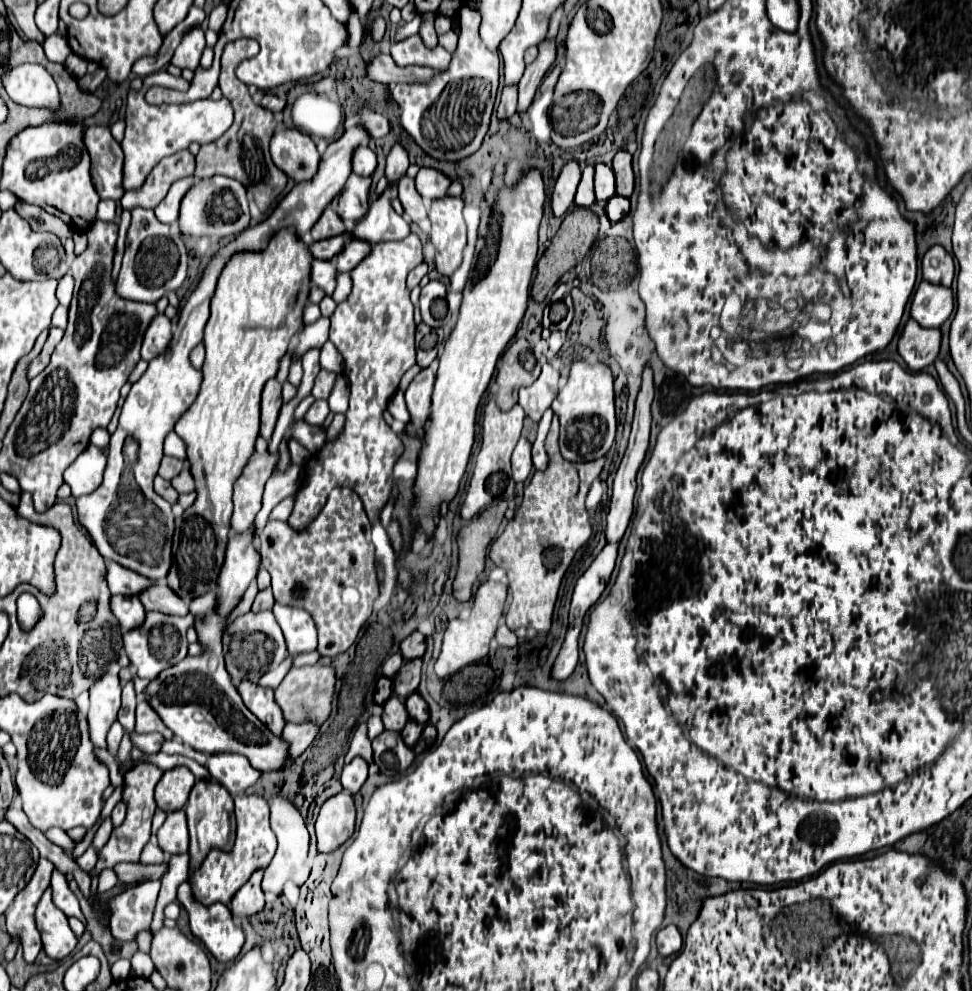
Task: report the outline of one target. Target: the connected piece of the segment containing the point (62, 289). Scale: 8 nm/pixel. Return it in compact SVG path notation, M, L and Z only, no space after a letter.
M65 273L57 285L57 299L61 305L67 307L71 303L71 295L73 295L73 277L71 273Z

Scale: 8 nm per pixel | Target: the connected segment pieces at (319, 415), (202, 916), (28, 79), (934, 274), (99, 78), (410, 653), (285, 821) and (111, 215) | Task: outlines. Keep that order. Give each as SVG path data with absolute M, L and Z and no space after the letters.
M315 401L311 407L309 407L309 411L305 413L305 423L309 423L309 425L323 425L323 421L325 421L325 417L329 415L329 405L327 405L327 401Z
M185 881L177 889L177 899L189 913L191 931L197 935L205 947L213 953L217 961L233 961L245 943L241 927L235 925L231 911L223 903L201 905L191 895L191 885Z
M23 63L7 69L1 75L7 95L21 105L29 107L57 107L59 91L53 77L45 67L35 63Z
M939 245L931 247L923 261L921 261L921 277L929 283L935 285L943 285L943 287L951 287L955 275L955 265L953 265L953 257Z
M99 67L94 73L87 73L85 76L79 78L78 84L83 90L94 93L106 77L106 70L103 67Z
M419 631L411 633L409 637L405 637L401 641L401 655L403 655L405 661L423 657L423 653L425 653L425 637Z
M273 795L269 801L271 807L271 829L277 835L279 847L271 859L271 863L265 867L265 877L263 877L263 891L265 893L275 893L281 895L281 889L287 881L295 881L297 885L303 885L309 877L311 865L307 863L307 851L309 851L309 831L305 827L305 819L299 813L299 809L283 795Z
M99 201L97 221L115 221L115 201Z

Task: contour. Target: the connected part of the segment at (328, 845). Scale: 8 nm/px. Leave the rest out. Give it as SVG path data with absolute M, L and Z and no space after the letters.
M343 791L327 799L315 823L317 847L321 853L335 851L343 845L355 829L355 805L351 793Z

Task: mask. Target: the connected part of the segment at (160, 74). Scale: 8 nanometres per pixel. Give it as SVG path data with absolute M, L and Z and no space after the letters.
M157 71L143 79L143 87L139 91L129 91L127 113L125 113L127 129L125 129L125 139L121 141L121 149L125 153L125 161L123 161L123 189L125 191L139 189L143 181L147 179L147 175L151 173L151 169L163 157L175 155L177 151L187 149L191 143L199 143L199 145L211 143L219 139L233 123L233 109L225 97L219 101L205 99L205 101L193 101L185 105L149 105L145 101L145 93L153 85L161 85L161 87L169 87L177 91L189 89L189 83L183 77L173 77L167 71Z

